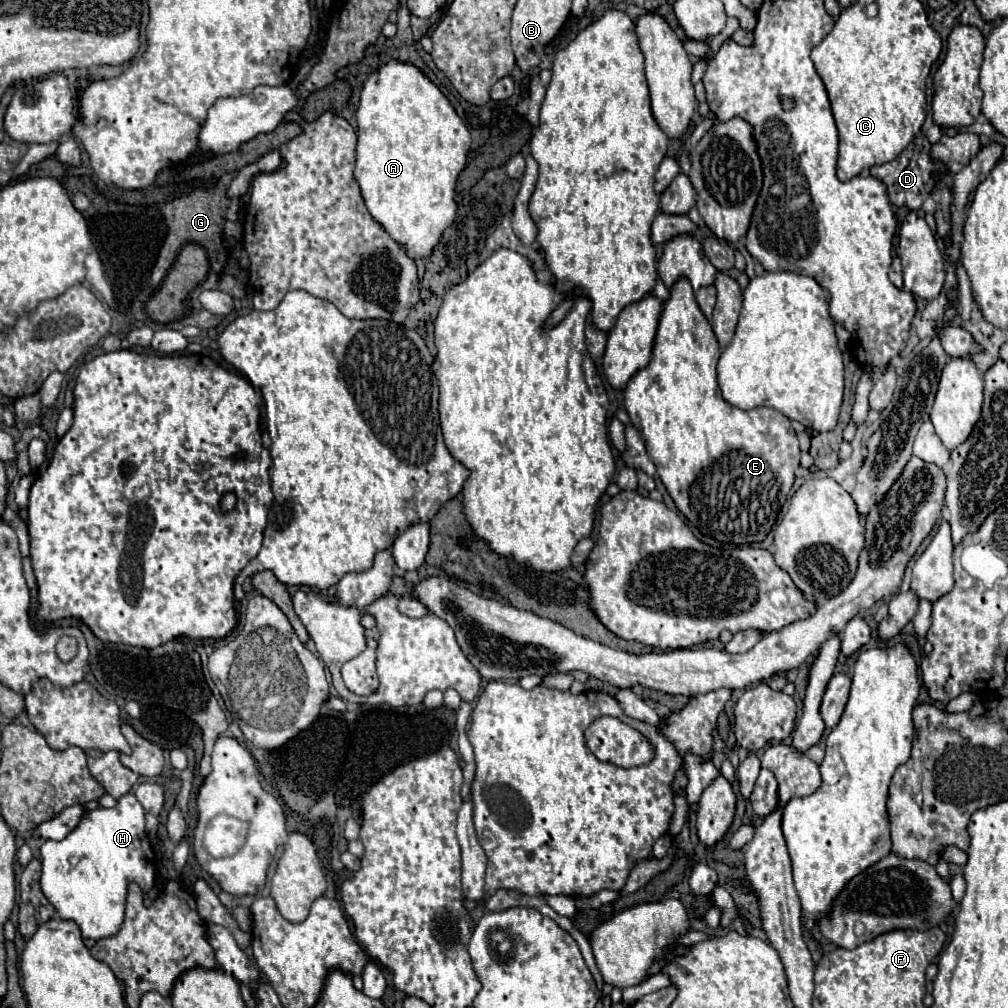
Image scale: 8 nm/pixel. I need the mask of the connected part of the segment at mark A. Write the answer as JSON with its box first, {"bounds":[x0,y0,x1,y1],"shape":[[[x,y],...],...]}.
{"bounds":[355,59,471,259],"shape":[[[391,59],[387,61],[385,65],[381,65],[373,75],[369,75],[369,79],[365,81],[363,89],[361,89],[361,99],[359,99],[359,109],[357,109],[357,163],[355,163],[355,179],[361,187],[361,195],[365,199],[365,205],[369,209],[369,213],[373,215],[373,219],[377,223],[383,225],[383,229],[395,239],[399,241],[407,255],[413,257],[413,259],[419,259],[419,257],[429,257],[433,247],[439,243],[441,239],[441,233],[453,223],[455,219],[455,213],[457,213],[457,205],[453,201],[455,197],[455,183],[457,183],[457,177],[459,173],[463,171],[465,167],[465,161],[467,161],[467,153],[469,153],[469,147],[471,147],[471,135],[465,127],[465,123],[461,121],[461,117],[455,113],[453,105],[447,101],[447,97],[439,91],[439,87],[419,69],[415,67],[413,63],[409,61],[399,61],[399,59]]]}

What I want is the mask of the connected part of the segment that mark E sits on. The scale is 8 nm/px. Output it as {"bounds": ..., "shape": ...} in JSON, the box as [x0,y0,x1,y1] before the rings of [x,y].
{"bounds":[623,279,799,545],"shape":[[[677,279],[669,289],[669,299],[663,305],[651,361],[625,385],[623,405],[677,509],[693,525],[697,525],[701,533],[721,543],[751,545],[765,539],[787,497],[787,489],[793,485],[793,471],[799,467],[799,441],[791,421],[777,409],[755,407],[745,411],[729,405],[723,399],[715,371],[719,355],[721,351],[717,337],[695,301],[689,279]]]}

